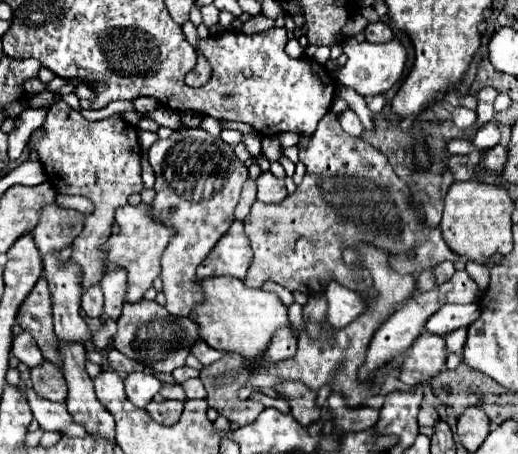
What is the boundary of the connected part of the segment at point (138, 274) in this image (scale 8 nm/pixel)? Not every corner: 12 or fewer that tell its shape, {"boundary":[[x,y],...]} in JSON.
{"boundary":[[151,205],[117,209],[120,235],[103,245],[107,271],[125,267],[125,301],[161,275],[173,229]]}

